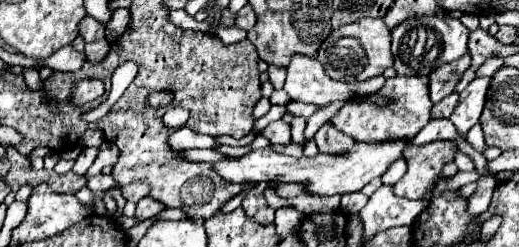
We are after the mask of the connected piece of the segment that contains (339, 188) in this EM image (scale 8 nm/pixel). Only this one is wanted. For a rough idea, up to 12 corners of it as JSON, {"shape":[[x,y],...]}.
{"shape":[[406,141],[346,155],[288,157],[272,145],[214,163],[232,183],[300,183],[310,195],[360,191]]}

